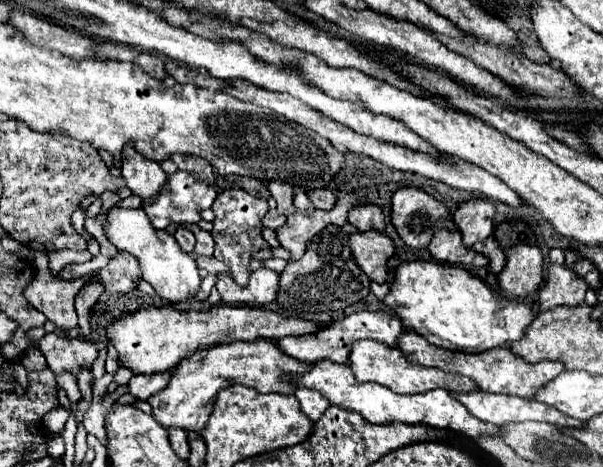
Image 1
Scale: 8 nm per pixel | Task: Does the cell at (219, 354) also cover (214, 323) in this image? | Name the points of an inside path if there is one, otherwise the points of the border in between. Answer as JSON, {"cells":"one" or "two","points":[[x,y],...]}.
{"cells":"two","points":[[173,370],[181,362],[194,355],[196,351],[209,349],[214,345],[234,341],[252,342],[261,338],[275,340]]}

